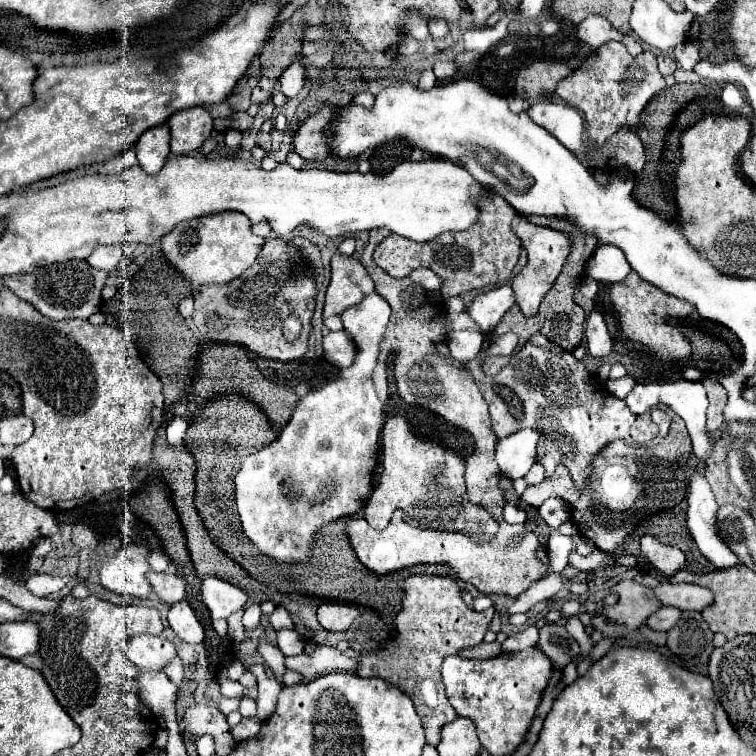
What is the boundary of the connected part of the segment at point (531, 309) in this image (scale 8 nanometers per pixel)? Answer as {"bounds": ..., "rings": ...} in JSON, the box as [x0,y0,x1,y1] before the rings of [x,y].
{"bounds":[511,215,571,315],"rings":[[[517,215],[513,219],[513,225],[511,229],[515,231],[515,235],[521,239],[523,247],[527,249],[529,253],[529,261],[527,265],[523,267],[521,273],[515,275],[511,287],[513,287],[513,293],[515,293],[515,301],[517,305],[521,307],[523,315],[535,315],[537,309],[539,309],[539,303],[541,299],[545,297],[545,293],[549,291],[549,287],[553,285],[555,281],[555,267],[563,267],[567,255],[569,255],[569,247],[571,247],[571,241],[565,233],[559,233],[559,231],[553,231],[549,227],[539,227],[539,225],[533,225],[529,223],[525,217]]]}

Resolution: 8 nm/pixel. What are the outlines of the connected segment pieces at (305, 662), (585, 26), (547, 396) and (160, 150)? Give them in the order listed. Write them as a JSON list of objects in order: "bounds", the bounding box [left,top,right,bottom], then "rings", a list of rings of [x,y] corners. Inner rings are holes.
[{"bounds":[285,657,311,677],"rings":[[[285,657],[285,667],[299,671],[307,677],[307,673],[311,673],[311,665],[309,665],[309,657]]]},{"bounds":[575,15,643,55],"rings":[[[591,15],[591,17],[583,19],[583,21],[577,25],[575,33],[577,33],[577,37],[579,37],[583,43],[587,43],[587,45],[593,47],[593,49],[601,47],[601,45],[607,43],[607,41],[619,41],[619,43],[623,43],[623,45],[627,47],[627,51],[629,51],[631,55],[639,55],[639,53],[643,51],[641,45],[639,45],[633,37],[619,33],[619,31],[617,31],[615,27],[611,27],[611,23],[609,23],[605,17],[601,17],[601,15]]]},{"bounds":[487,333,635,493],"rings":[[[539,333],[531,339],[541,339],[541,343],[535,345],[527,341],[521,351],[513,353],[511,363],[497,377],[489,377],[493,385],[497,383],[507,387],[509,391],[505,393],[513,393],[521,401],[521,405],[513,405],[513,411],[507,399],[497,397],[495,401],[487,401],[491,429],[497,439],[507,437],[521,427],[537,429],[541,435],[537,445],[537,461],[545,467],[545,477],[551,477],[555,467],[563,463],[569,469],[575,489],[587,493],[593,457],[615,439],[633,443],[629,429],[635,415],[627,409],[625,401],[587,383],[591,373],[585,369],[583,361],[577,361],[571,353],[561,351],[561,347],[553,345],[551,341],[543,341],[545,337]],[[531,355],[535,355],[535,359]]]},{"bounds":[135,125,171,173],"rings":[[[167,125],[151,127],[149,131],[145,131],[145,135],[141,135],[141,139],[137,139],[135,149],[137,149],[137,159],[143,171],[149,171],[149,173],[161,171],[167,155],[171,153],[169,139],[171,135]]]}]

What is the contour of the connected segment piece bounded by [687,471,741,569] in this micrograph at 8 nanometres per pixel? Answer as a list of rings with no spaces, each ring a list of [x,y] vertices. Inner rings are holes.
[[[695,471],[691,485],[689,485],[689,511],[687,511],[689,531],[691,531],[699,551],[717,569],[737,567],[737,565],[741,565],[737,555],[719,537],[717,509],[719,509],[719,505],[711,493],[707,479],[703,477],[703,471]]]

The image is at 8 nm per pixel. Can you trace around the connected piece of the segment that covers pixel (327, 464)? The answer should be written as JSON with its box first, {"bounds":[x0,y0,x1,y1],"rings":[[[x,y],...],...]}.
{"bounds":[233,293,391,563],"rings":[[[371,293],[367,295],[359,305],[355,307],[349,307],[343,315],[341,315],[341,321],[343,321],[343,329],[351,335],[351,339],[355,339],[355,345],[357,345],[357,359],[353,361],[351,367],[347,369],[341,369],[339,373],[339,379],[333,381],[333,383],[327,383],[325,387],[321,389],[315,389],[305,397],[299,399],[295,407],[295,411],[289,419],[289,423],[283,427],[281,435],[279,435],[279,441],[273,441],[271,445],[247,455],[237,471],[237,477],[235,477],[235,495],[233,495],[233,503],[237,507],[237,523],[241,523],[241,529],[245,533],[245,537],[263,553],[263,555],[269,555],[273,557],[275,561],[281,561],[281,563],[307,563],[311,559],[311,553],[309,553],[309,545],[313,541],[313,535],[317,533],[317,529],[329,521],[335,521],[339,517],[345,517],[345,515],[351,515],[351,513],[357,513],[369,499],[371,491],[373,491],[373,471],[375,471],[375,465],[377,465],[377,445],[379,445],[379,437],[381,437],[381,429],[383,429],[383,423],[385,423],[385,411],[383,411],[383,403],[377,399],[375,395],[375,389],[373,389],[373,383],[371,383],[371,373],[375,369],[375,361],[377,361],[377,355],[379,355],[379,343],[383,339],[383,333],[385,333],[385,327],[389,323],[389,315],[391,315],[391,307],[389,303],[379,297],[377,293]]]}

